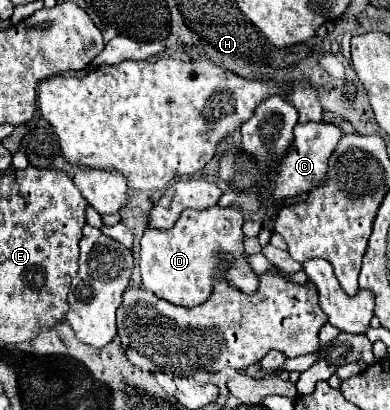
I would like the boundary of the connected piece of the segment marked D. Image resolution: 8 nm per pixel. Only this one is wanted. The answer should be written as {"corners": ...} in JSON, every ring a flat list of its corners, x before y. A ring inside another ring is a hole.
{"corners":[[212,206,202,212,184,210,172,230,146,228,140,250,142,286,156,292,156,296,180,306,196,306,206,302,212,294,215,278,220,277,246,294,255,292,259,280,248,260,244,258,242,224,244,214,240,210],[225,253,231,254,234,261,227,272,221,272,219,255]]}

